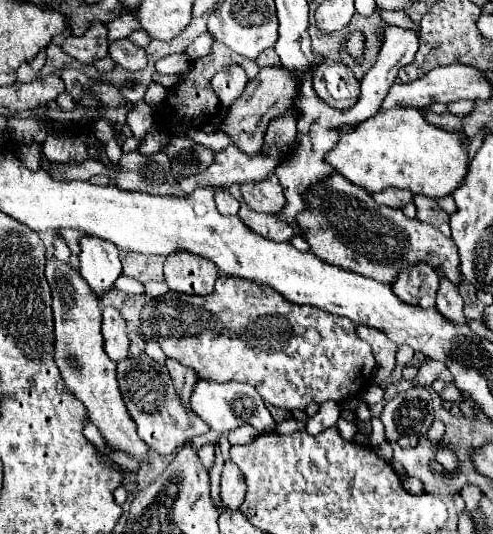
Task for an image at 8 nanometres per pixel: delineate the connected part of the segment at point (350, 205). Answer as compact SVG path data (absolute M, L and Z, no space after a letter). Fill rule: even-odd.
M331 173L313 183L303 193L303 199L307 201L307 211L297 215L297 227L303 229L301 235L309 243L311 253L317 253L323 261L387 285L393 285L397 275L407 267L427 263L453 285L461 285L457 245L449 237L429 223L407 219L401 209L377 205L369 191L349 183L343 175Z

